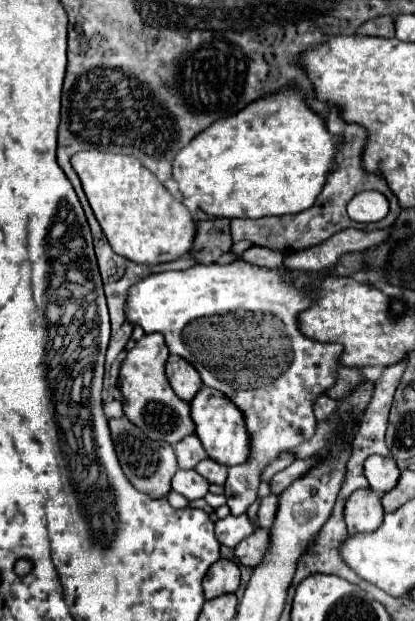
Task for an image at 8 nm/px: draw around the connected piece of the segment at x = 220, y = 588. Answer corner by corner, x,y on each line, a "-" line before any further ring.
219,559
211,569
207,571
203,579
205,599
213,599
225,593
235,593
241,585
241,571
239,563
233,559

